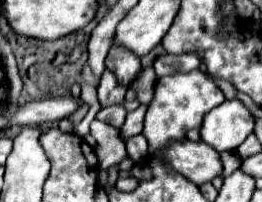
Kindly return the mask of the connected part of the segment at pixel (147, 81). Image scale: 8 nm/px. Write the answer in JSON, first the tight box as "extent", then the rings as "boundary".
{"extent":[129,66,157,104],"boundary":[[[147,66],[147,68],[141,68],[139,78],[137,78],[137,80],[133,80],[133,84],[129,86],[129,88],[133,88],[133,90],[135,90],[137,100],[139,100],[141,104],[149,104],[151,102],[155,80],[157,80],[157,76],[155,76],[153,66]]]}

